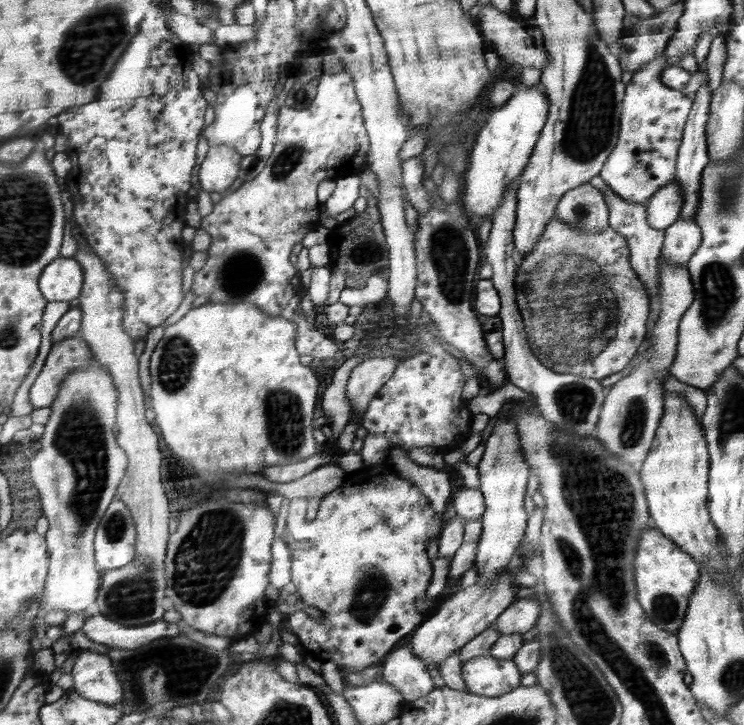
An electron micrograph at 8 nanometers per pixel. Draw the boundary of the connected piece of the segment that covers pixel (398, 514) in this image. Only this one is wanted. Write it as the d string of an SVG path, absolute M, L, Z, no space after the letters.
M378 472L378 476L374 476L368 482L354 482L354 473L345 477L345 481L340 488L329 492L320 501L319 507L312 514L309 512L308 498L294 498L289 503L288 516L286 518L286 533L292 536L296 542L310 542L310 549L296 549L291 551L291 583L296 587L300 598L306 606L313 606L322 612L324 619L322 621L314 621L306 612L296 611L288 616L288 626L290 631L300 640L300 645L304 649L304 653L309 653L318 658L318 662L325 663L328 661L335 662L342 670L350 668L350 670L362 670L378 660L382 660L388 652L412 630L418 628L418 624L422 622L422 613L416 612L414 602L420 594L424 594L424 590L428 588L428 582L432 578L432 566L430 566L430 558L426 556L426 544L430 540L437 540L442 530L442 520L438 518L438 514L434 514L434 510L430 508L431 499L418 487L412 479L398 478L392 472Z

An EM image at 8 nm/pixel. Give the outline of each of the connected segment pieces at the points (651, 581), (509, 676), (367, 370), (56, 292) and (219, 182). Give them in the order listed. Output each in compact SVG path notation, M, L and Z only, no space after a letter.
M655 526L646 529L641 535L642 550L638 550L637 598L642 598L642 606L646 606L645 613L654 618L654 623L658 627L669 633L677 633L684 620L690 597L700 582L700 564Z
M480 655L463 663L462 676L468 692L486 697L509 693L521 685L522 672L513 659Z
M372 358L362 362L357 369L353 370L347 386L348 399L353 407L352 414L363 416L370 401L396 371L398 362L402 362L402 359Z
M60 257L45 270L41 290L49 302L81 299L85 290L85 267L76 257Z
M227 144L210 147L209 153L199 168L199 184L207 192L218 192L224 196L234 188L234 180L244 160L238 151Z

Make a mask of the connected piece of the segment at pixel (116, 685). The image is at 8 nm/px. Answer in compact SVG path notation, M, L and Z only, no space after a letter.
M81 650L76 656L72 676L75 682L73 691L78 691L86 698L115 706L125 700L123 682L107 654Z

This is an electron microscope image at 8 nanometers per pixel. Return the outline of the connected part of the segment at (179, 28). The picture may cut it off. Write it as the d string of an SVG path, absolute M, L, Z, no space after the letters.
M175 9L171 14L173 16L169 18L170 25L184 42L189 43L191 46L194 44L216 43L214 42L215 30L202 24L198 15L182 14Z

